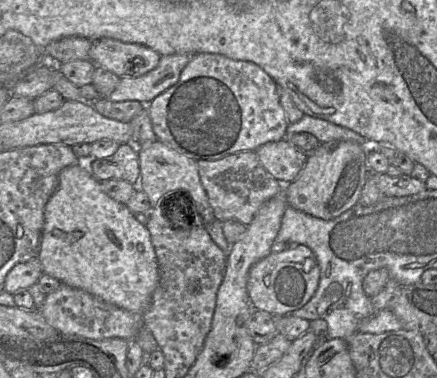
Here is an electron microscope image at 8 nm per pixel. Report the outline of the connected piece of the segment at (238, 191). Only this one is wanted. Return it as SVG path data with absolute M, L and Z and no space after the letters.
M241 151L218 160L196 163L215 219L220 222L236 220L248 226L261 206L284 189L284 185L263 167L256 151Z

